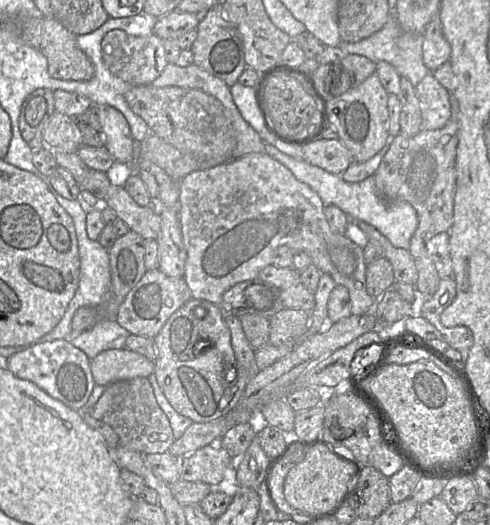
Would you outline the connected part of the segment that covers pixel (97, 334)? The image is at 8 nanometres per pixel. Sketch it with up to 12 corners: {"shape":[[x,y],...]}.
{"shape":[[105,320],[68,340],[92,360],[125,348],[130,333]]}

